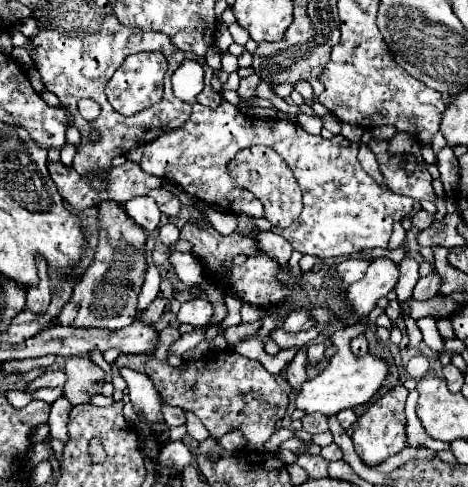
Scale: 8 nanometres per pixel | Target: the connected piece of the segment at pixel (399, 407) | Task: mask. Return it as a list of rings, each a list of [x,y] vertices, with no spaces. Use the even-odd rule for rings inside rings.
[[[399,383],[389,393],[379,397],[353,425],[355,451],[369,467],[377,467],[379,463],[387,461],[391,455],[397,455],[399,451],[409,447],[407,445],[407,429],[405,429],[405,425],[407,425],[407,419],[405,419],[405,399],[407,399],[407,395],[409,395],[409,391]]]

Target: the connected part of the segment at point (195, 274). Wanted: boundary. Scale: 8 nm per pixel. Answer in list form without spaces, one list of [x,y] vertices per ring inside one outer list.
[[[171,251],[169,261],[171,261],[177,277],[181,279],[181,283],[185,287],[195,287],[195,285],[203,283],[203,269],[201,269],[199,261],[195,261],[195,257],[191,253]]]

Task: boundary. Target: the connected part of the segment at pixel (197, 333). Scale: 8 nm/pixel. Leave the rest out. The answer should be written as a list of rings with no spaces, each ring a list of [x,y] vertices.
[[[197,327],[193,333],[187,333],[183,337],[179,337],[171,347],[169,347],[169,353],[175,353],[175,355],[183,355],[185,351],[193,349],[195,345],[199,345],[203,341],[203,335],[205,335],[205,327]]]

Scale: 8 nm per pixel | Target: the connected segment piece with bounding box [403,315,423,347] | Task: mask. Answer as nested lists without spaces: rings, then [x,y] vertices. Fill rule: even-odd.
[[[405,315],[403,319],[405,319],[405,325],[407,325],[407,337],[409,337],[409,345],[411,345],[411,347],[419,347],[419,343],[423,341],[423,337],[421,337],[419,327],[415,325],[415,319],[413,319],[411,315]]]

